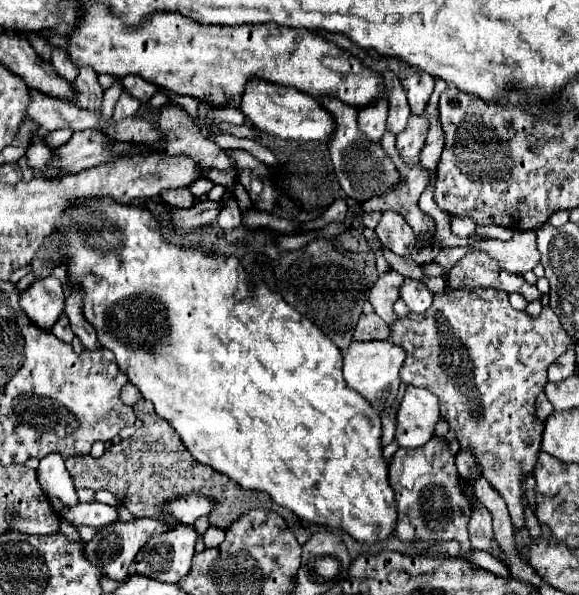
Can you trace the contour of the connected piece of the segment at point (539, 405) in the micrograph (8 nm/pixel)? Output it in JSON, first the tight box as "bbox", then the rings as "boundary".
{"bbox":[536,393,554,421],"boundary":[[[540,393],[540,395],[538,395],[538,401],[536,401],[536,419],[538,419],[538,421],[544,421],[550,411],[554,411],[554,407],[546,401],[546,395]]]}

